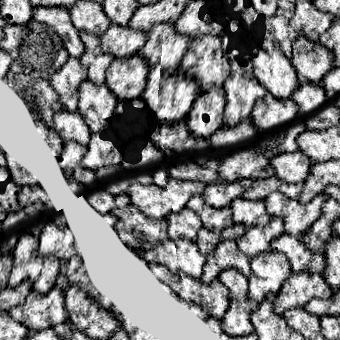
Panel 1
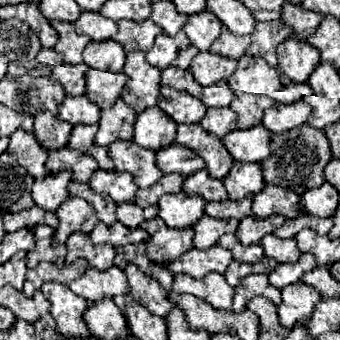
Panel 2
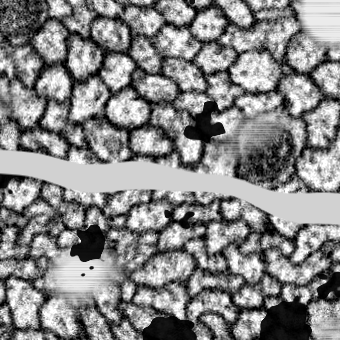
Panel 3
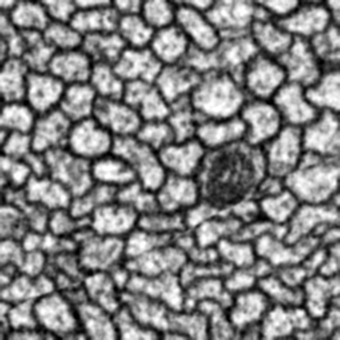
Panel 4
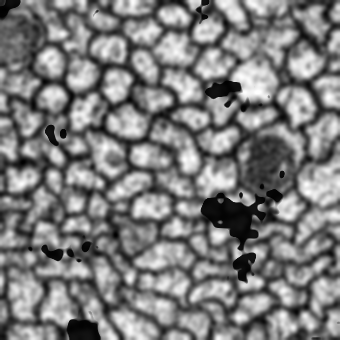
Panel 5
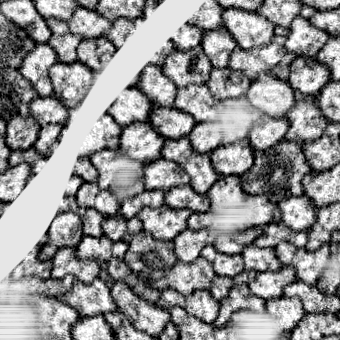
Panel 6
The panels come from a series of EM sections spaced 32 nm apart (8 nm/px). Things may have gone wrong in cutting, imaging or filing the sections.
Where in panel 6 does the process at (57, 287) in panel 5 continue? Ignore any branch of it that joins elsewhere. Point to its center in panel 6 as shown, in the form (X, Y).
(95, 336)

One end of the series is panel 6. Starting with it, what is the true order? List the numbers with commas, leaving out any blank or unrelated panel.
6, 1, 2, 4, 3, 5

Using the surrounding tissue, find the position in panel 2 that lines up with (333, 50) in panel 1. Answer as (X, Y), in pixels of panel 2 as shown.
(319, 50)

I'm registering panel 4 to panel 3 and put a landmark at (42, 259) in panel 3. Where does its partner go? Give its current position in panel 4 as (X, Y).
(9, 265)

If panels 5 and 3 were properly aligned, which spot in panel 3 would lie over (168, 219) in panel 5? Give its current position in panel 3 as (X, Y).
(167, 226)

